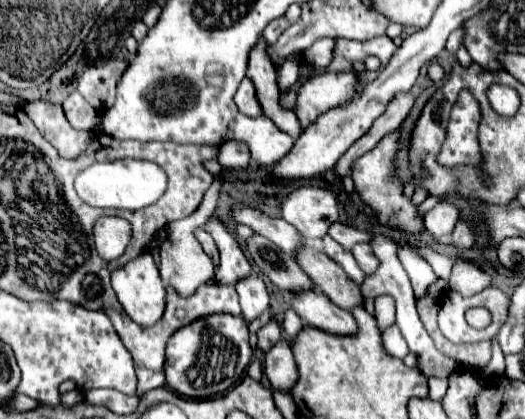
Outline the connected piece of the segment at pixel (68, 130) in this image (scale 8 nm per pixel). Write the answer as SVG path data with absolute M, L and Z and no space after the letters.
M35 100L35 102L25 102L23 110L29 114L29 118L41 130L41 134L53 146L57 146L57 150L63 158L75 158L87 148L87 144L91 140L91 132L75 130L67 122L61 106Z

